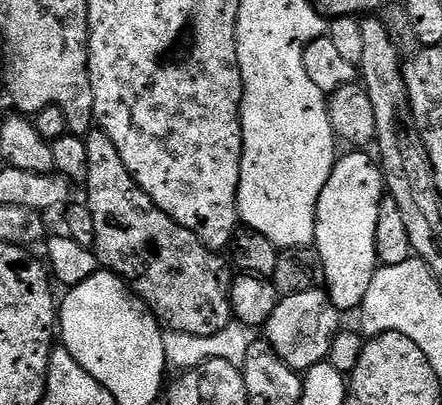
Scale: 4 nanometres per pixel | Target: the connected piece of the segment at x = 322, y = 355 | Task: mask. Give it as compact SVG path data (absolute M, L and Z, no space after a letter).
M312 289L285 295L267 318L265 338L281 361L288 363L294 371L307 373L318 368L328 358L331 343L341 330L339 318L341 312L330 300L326 290Z

